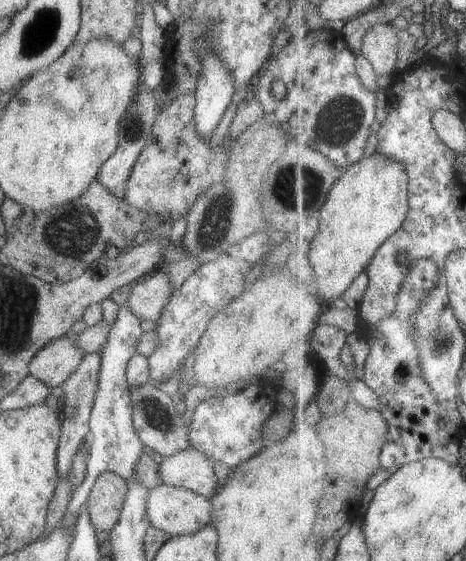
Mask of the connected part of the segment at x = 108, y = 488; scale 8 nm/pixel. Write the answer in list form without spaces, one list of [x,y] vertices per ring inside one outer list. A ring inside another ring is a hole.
[[[101,472],[87,496],[87,514],[97,532],[109,533],[120,516],[127,485],[117,474]]]

